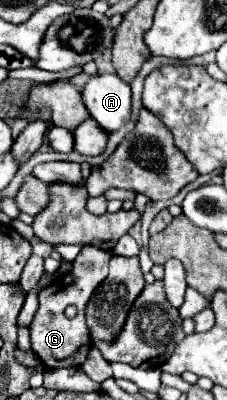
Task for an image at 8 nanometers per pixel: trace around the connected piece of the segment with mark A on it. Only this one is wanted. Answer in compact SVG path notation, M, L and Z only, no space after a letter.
M92 75L82 89L84 105L108 133L124 127L132 117L132 91L118 75Z

